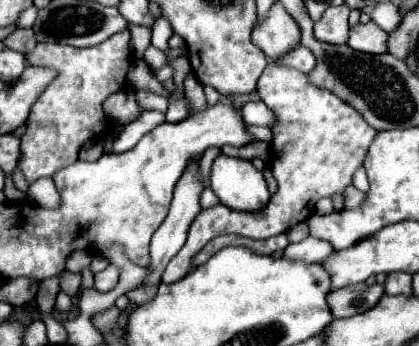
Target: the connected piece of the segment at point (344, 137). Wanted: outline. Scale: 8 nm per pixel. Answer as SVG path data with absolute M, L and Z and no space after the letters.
M270 61L258 81L258 93L266 107L274 113L276 121L270 125L272 131L272 167L278 181L278 191L270 197L268 205L260 211L246 213L234 211L226 205L214 205L202 209L188 229L184 247L174 255L162 273L162 283L174 283L192 269L194 255L216 235L236 233L250 239L268 239L284 233L296 223L308 219L314 213L314 205L324 197L344 193L352 185L354 173L362 167L368 147L378 135L356 109L332 91L310 83L308 75Z

